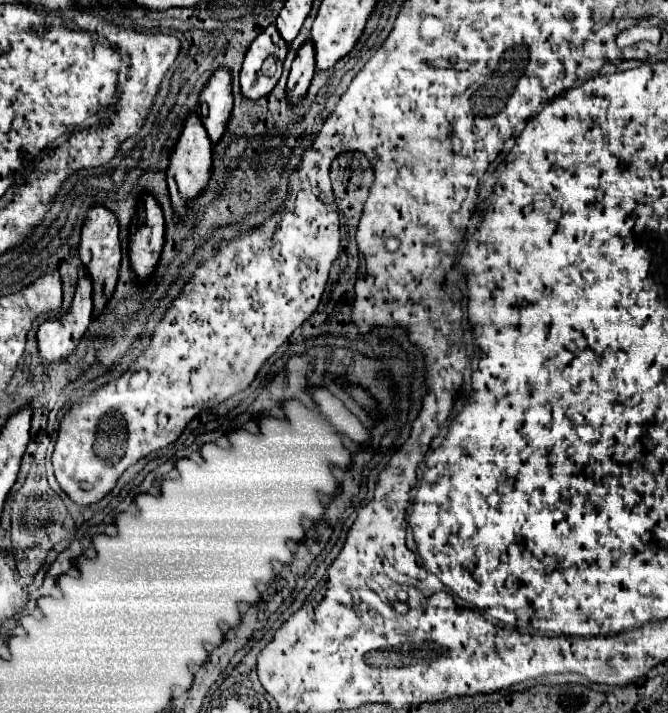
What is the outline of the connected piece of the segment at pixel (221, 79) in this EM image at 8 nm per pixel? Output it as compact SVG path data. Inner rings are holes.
M218 69L206 87L200 93L198 117L210 135L212 145L216 145L226 133L226 125L232 113L232 89L230 89L230 71Z

